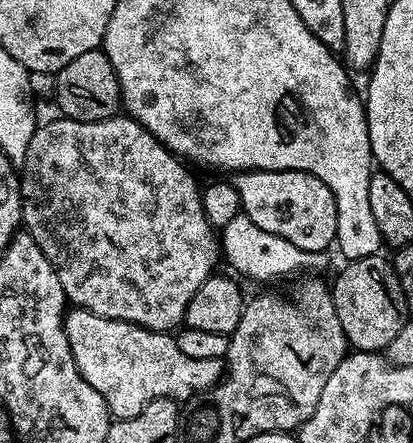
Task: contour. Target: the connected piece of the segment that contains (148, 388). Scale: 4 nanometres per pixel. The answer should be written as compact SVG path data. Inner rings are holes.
M79 309L65 314L64 328L78 373L102 393L102 401L106 401L113 420L138 417L138 413L155 399L187 401L193 395L209 391L226 374L224 359L198 361L198 357L186 357L186 353L178 349L175 338L163 331L151 331Z

